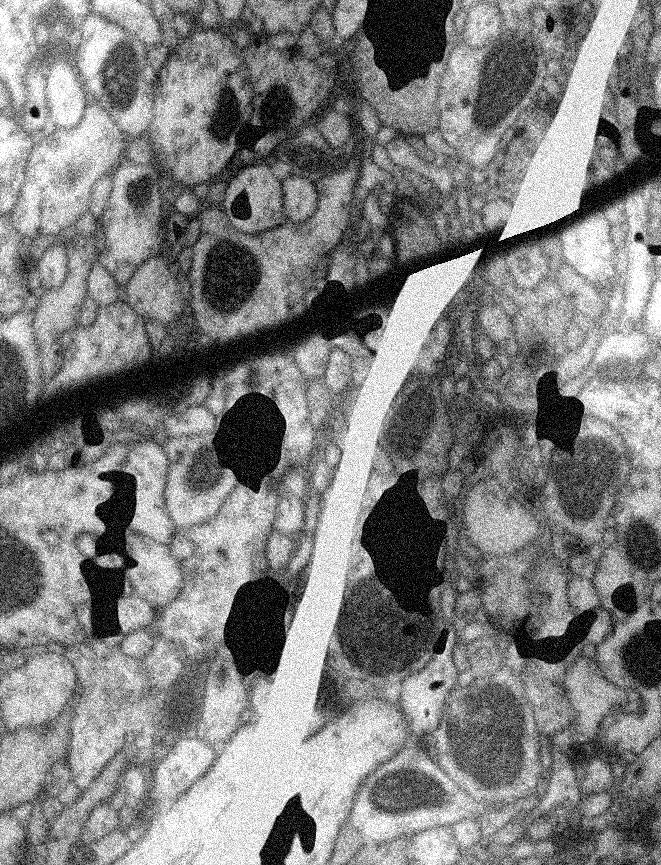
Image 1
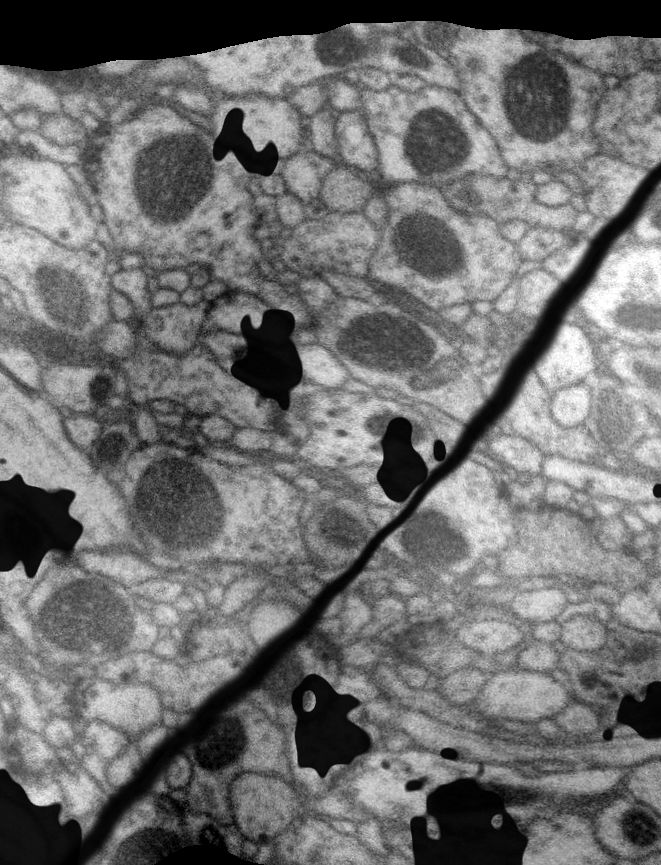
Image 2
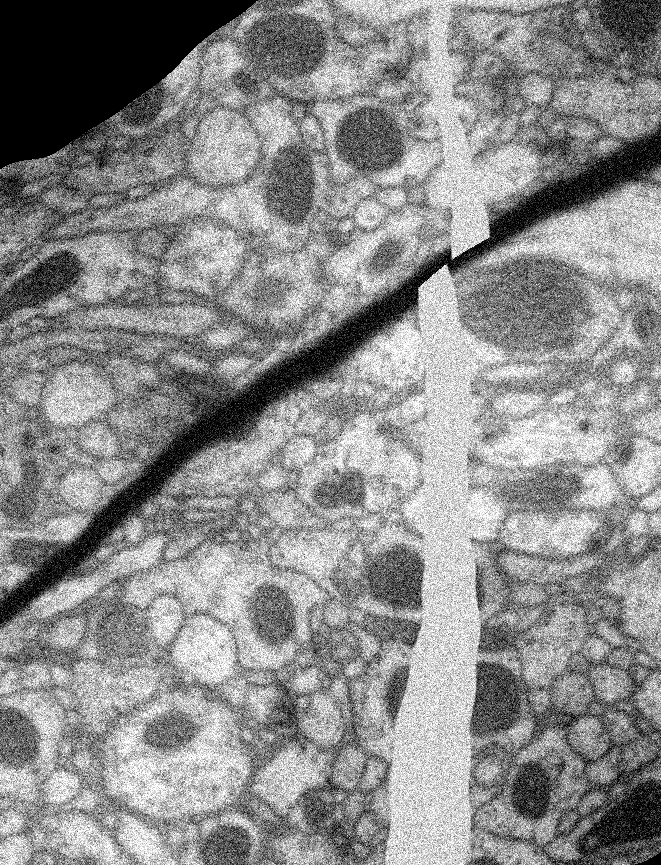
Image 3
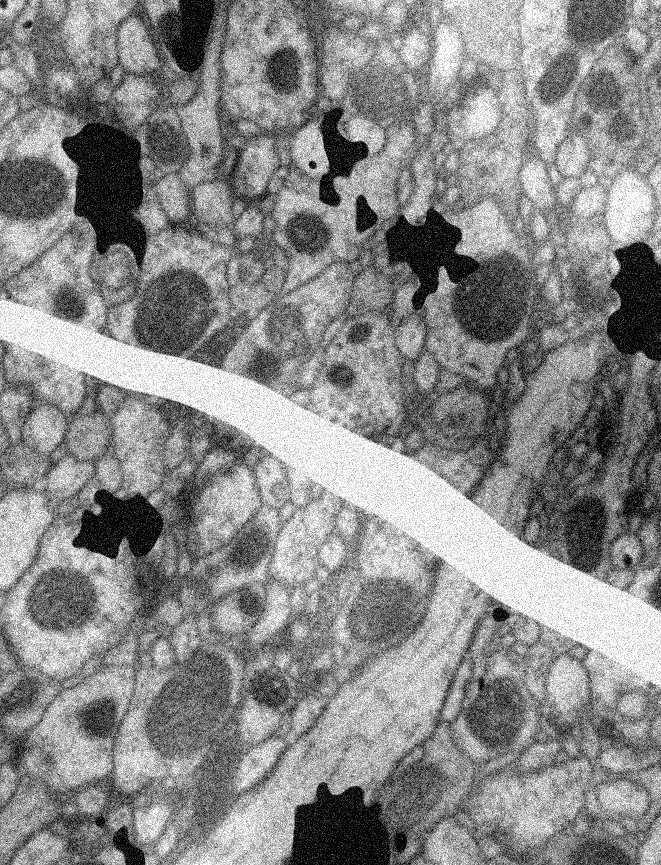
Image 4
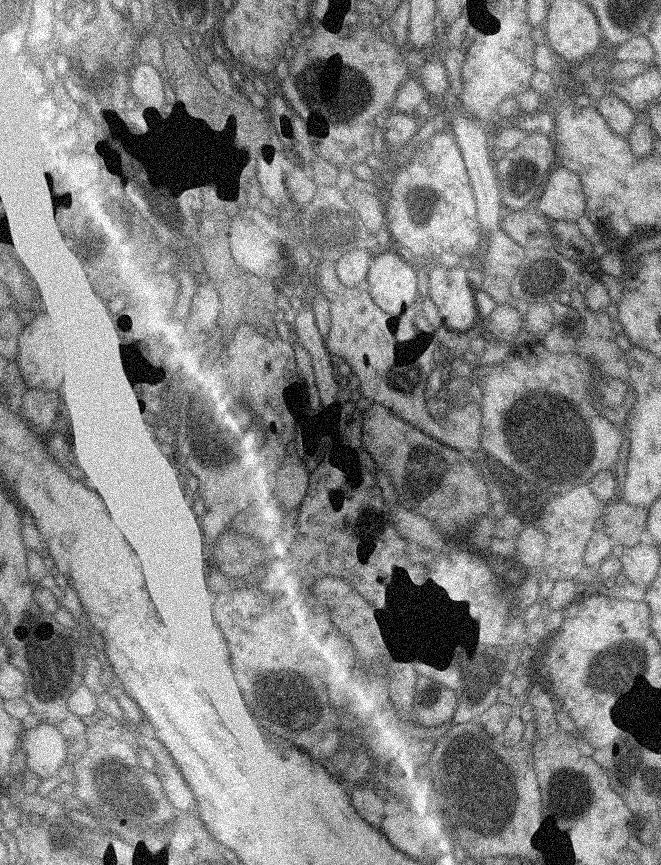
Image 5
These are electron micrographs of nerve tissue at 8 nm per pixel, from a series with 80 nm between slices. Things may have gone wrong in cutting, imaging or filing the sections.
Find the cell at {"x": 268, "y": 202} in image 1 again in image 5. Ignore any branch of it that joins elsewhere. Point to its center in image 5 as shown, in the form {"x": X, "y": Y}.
{"x": 392, "y": 284}

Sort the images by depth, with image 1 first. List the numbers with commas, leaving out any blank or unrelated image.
1, 2, 3, 4, 5

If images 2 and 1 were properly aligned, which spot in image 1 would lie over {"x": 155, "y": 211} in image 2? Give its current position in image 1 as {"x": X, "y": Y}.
{"x": 24, "y": 587}

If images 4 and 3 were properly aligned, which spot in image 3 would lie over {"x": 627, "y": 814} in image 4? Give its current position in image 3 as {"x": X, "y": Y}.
{"x": 565, "y": 32}

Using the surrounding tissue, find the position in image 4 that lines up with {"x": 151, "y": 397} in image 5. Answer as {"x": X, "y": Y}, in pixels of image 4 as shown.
{"x": 564, "y": 270}

